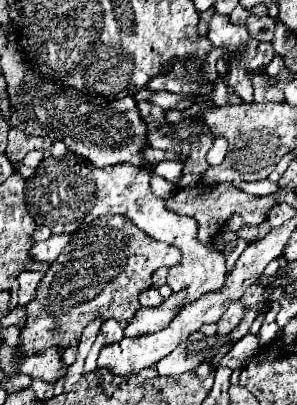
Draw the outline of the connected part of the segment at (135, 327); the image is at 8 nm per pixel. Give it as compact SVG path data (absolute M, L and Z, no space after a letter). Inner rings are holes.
M182 289L178 293L172 293L160 307L154 307L154 309L142 307L140 313L136 313L136 317L132 319L132 323L124 329L124 335L136 337L136 335L154 333L154 331L164 329L174 319L174 315L178 315L178 311L184 303L184 297L186 297L186 293Z

